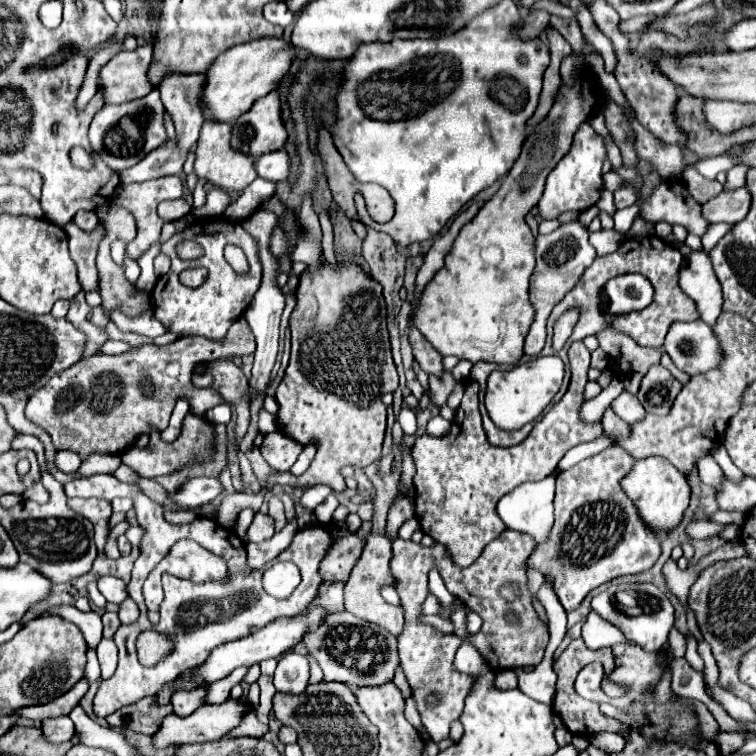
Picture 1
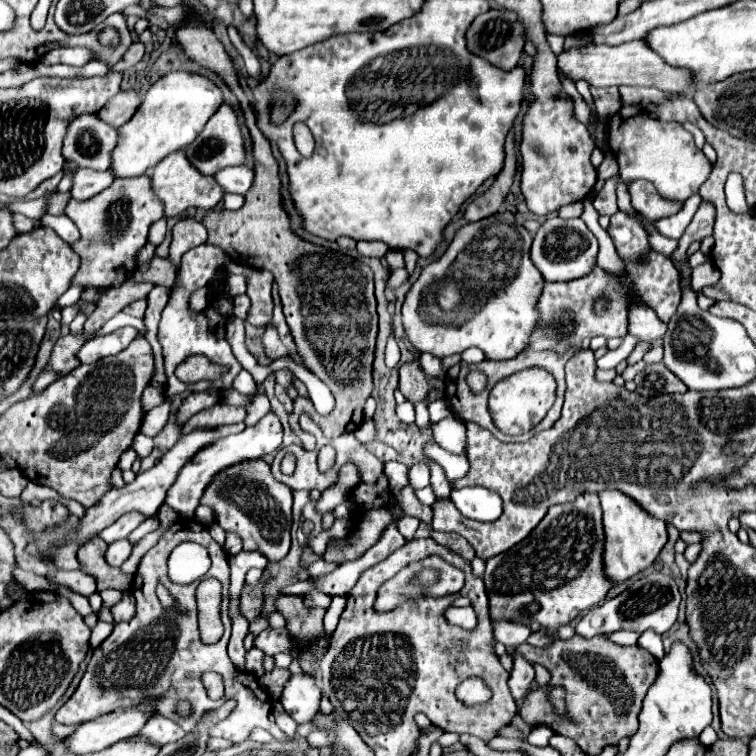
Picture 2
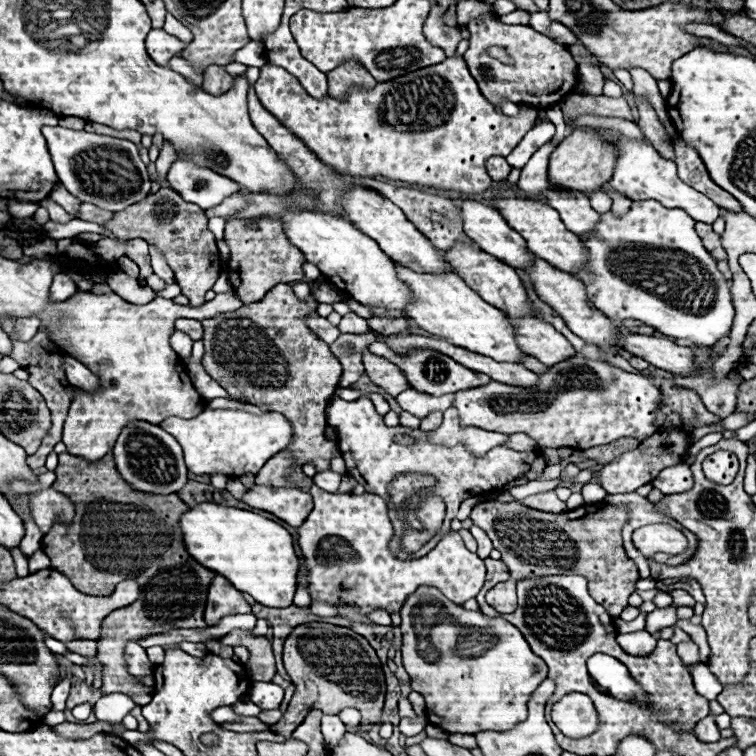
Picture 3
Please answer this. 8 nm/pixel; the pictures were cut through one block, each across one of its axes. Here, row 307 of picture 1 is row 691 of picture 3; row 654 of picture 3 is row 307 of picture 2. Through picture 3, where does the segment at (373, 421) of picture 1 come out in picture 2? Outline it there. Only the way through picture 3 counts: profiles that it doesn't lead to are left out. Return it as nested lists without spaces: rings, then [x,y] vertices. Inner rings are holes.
[[[190,22],[176,32],[178,42],[184,46],[186,56],[196,60],[202,66],[212,68],[224,78],[230,90],[238,96],[244,112],[246,126],[254,140],[254,172],[256,180],[246,192],[246,202],[240,210],[210,210],[202,218],[202,224],[208,230],[208,244],[220,246],[232,256],[234,262],[248,264],[252,268],[272,272],[284,306],[286,324],[294,338],[296,350],[304,362],[304,368],[328,384],[336,398],[336,406],[328,416],[320,416],[310,398],[298,396],[294,400],[294,412],[290,414],[292,430],[298,430],[300,414],[310,414],[316,424],[324,430],[328,438],[336,438],[350,430],[350,410],[356,410],[356,428],[364,414],[364,402],[372,394],[372,362],[376,350],[378,334],[378,314],[376,314],[376,296],[374,296],[374,272],[360,258],[332,252],[328,248],[316,246],[302,240],[290,230],[290,218],[282,206],[282,182],[278,174],[278,162],[272,156],[270,142],[258,130],[252,110],[248,106],[246,94],[238,84],[238,76],[230,56],[226,54],[220,40],[212,30],[198,22]]]

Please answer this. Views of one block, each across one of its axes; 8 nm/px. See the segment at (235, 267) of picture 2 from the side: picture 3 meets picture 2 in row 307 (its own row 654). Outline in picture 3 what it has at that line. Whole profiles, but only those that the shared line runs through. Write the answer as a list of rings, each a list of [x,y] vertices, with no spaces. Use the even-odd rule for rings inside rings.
[[[234,630],[220,638],[222,644],[242,644],[250,650],[250,660],[246,662],[246,672],[250,678],[272,680],[276,674],[276,662],[272,654],[272,644],[264,636],[252,636],[248,630]]]

